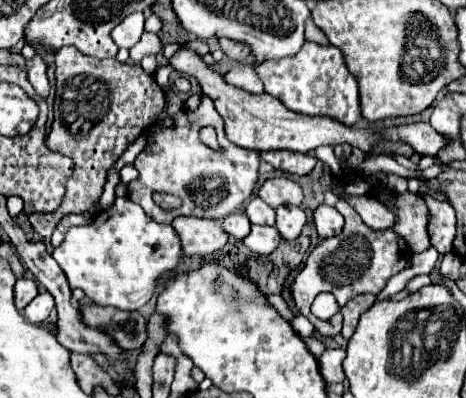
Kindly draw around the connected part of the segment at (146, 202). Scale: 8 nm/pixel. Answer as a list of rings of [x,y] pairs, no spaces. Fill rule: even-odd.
[[[202,95],[200,107],[196,111],[182,109],[176,115],[176,125],[152,137],[150,145],[136,157],[134,165],[138,169],[138,177],[128,183],[128,197],[138,203],[150,219],[156,219],[158,223],[172,223],[172,219],[178,215],[216,219],[234,213],[244,201],[252,197],[258,181],[260,155],[256,151],[240,149],[234,143],[228,143],[224,133],[224,119],[220,119],[212,99]],[[204,125],[214,125],[220,151],[214,151],[200,141],[198,133]],[[154,193],[176,195],[182,199],[182,205],[174,211],[164,211],[152,201]]]

